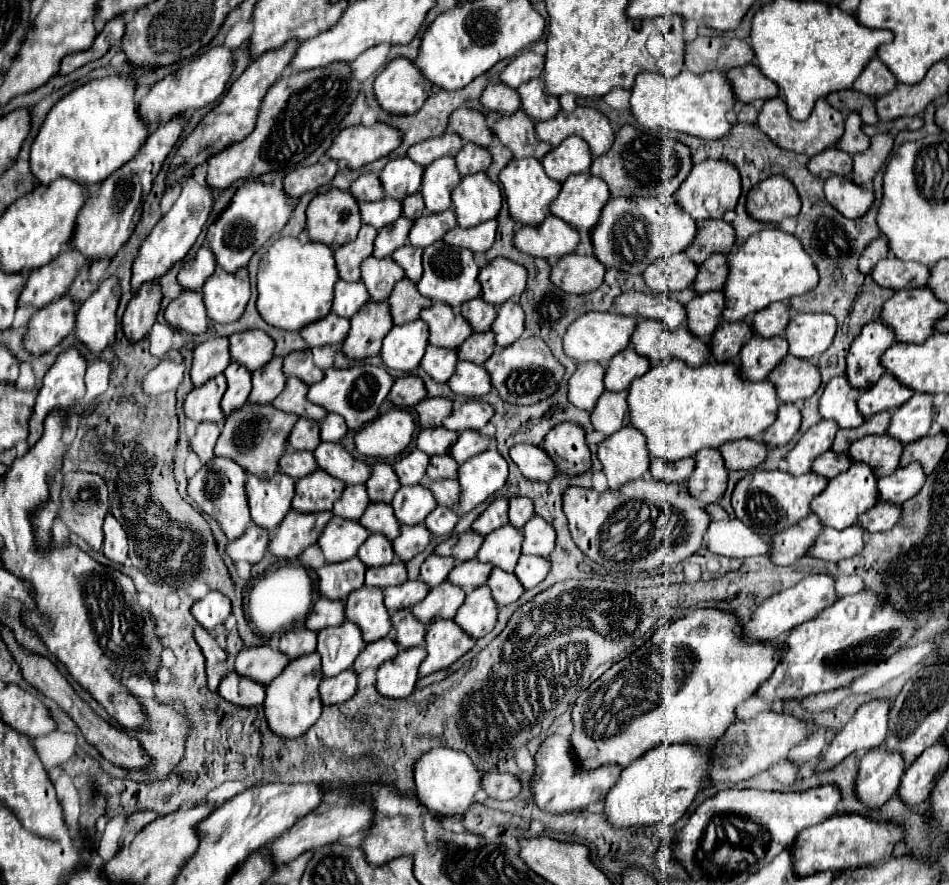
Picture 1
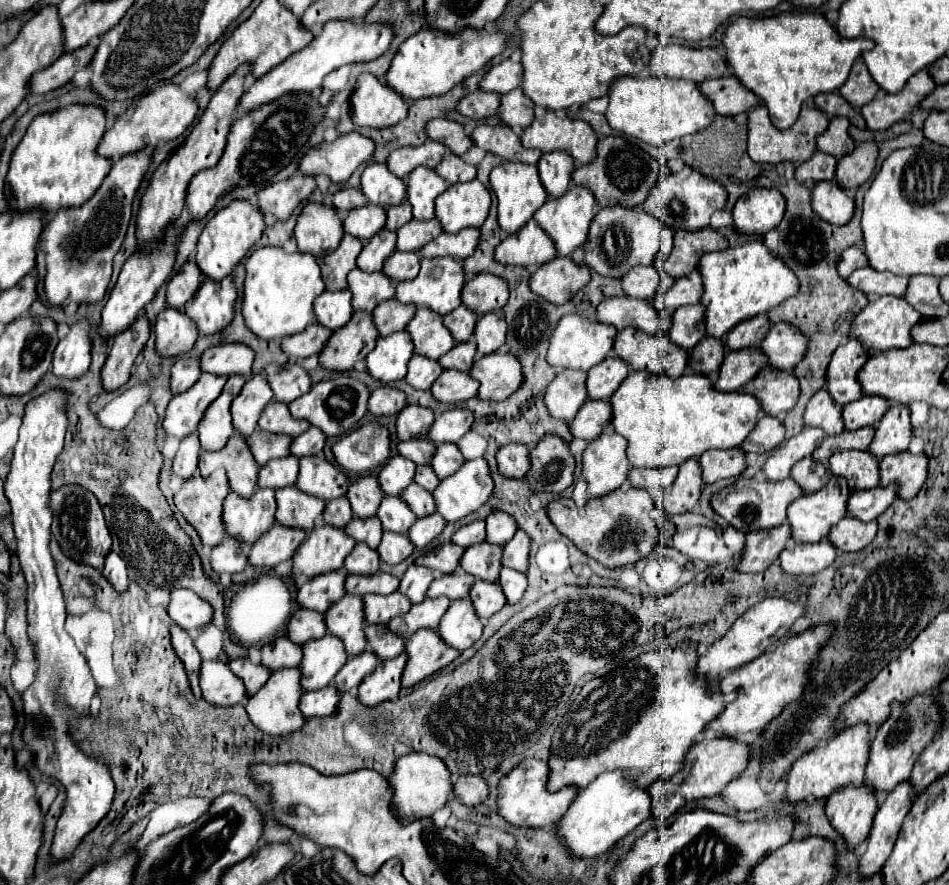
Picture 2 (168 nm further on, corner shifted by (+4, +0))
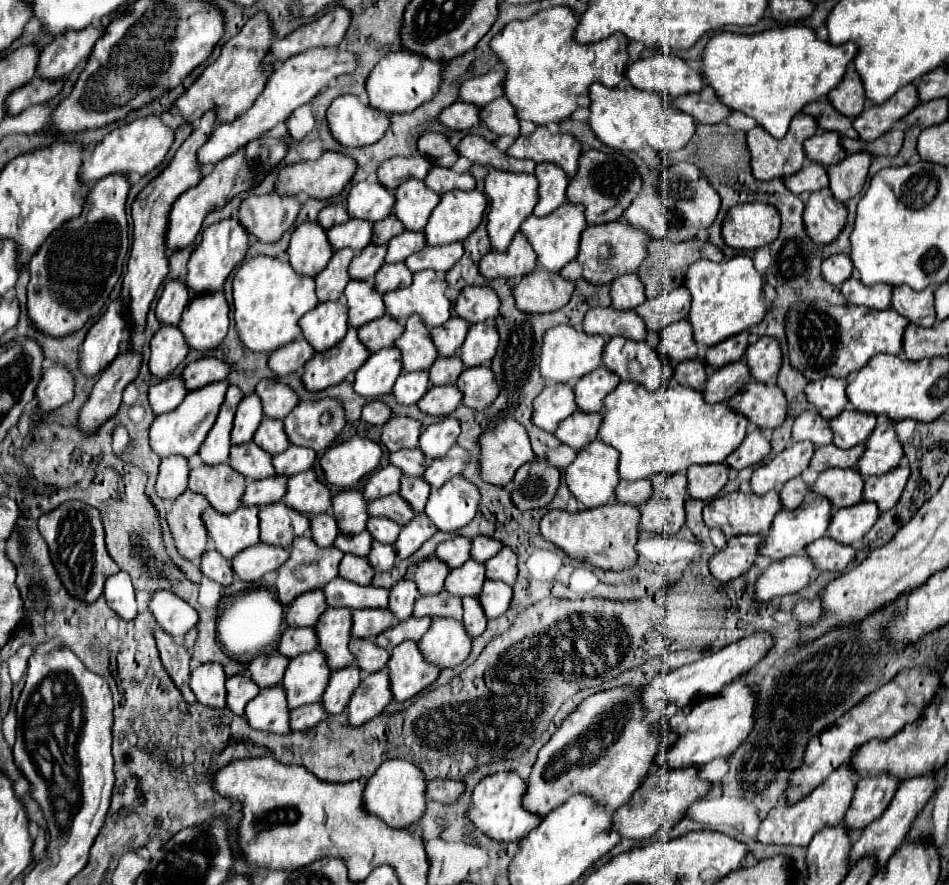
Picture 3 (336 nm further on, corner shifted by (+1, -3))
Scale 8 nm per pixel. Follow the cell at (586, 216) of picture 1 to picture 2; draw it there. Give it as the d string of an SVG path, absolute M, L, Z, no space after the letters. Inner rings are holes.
M571 185L561 197L551 197L547 203L543 203L537 209L537 213L533 215L533 219L543 227L543 231L549 233L549 237L555 241L557 255L563 257L585 243L585 237L589 233L589 225L595 217L595 211L597 211L595 195L589 189L583 189L581 185Z

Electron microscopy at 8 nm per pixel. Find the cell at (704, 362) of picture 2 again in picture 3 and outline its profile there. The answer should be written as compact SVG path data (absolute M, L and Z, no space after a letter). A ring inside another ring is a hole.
M686 360L674 368L674 378L678 384L702 390L702 384L706 382L706 364L702 360Z

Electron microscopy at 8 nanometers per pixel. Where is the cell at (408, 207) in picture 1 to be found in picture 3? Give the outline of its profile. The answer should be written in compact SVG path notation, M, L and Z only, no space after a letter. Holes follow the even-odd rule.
M388 216L380 222L374 222L374 226L372 226L374 244L386 244L392 236L398 236L400 232L404 232L404 226L396 216Z

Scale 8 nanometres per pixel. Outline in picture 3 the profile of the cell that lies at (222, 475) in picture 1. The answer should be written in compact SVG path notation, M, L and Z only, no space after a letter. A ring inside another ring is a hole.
M186 490L174 500L170 512L166 514L166 522L178 554L192 564L200 562L200 556L208 544L208 534L200 518L204 508L208 508L206 498L202 494Z

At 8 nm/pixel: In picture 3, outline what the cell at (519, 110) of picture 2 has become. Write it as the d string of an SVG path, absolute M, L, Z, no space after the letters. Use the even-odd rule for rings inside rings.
M498 98L498 100L492 100L490 104L482 106L480 120L498 136L504 136L504 134L510 134L514 138L518 136L520 124L518 124L514 108L510 106L510 102L506 98Z

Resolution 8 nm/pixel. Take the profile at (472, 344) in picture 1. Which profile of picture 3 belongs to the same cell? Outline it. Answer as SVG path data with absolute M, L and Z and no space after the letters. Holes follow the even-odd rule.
M452 356L452 358L438 358L428 374L430 374L430 384L432 386L442 386L442 384L456 384L458 376L462 374L464 366L462 366L462 360L458 356Z

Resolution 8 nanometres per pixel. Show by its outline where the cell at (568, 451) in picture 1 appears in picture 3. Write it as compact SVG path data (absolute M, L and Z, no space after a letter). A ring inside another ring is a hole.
M532 460L518 468L512 480L512 504L526 512L548 506L560 484L560 472L548 462Z

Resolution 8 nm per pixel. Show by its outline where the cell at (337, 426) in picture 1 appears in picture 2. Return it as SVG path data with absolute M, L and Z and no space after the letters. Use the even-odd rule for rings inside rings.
M309 427L305 433L301 433L299 437L293 439L291 445L291 455L295 457L305 457L305 455L317 455L323 451L327 437L323 437L321 429Z

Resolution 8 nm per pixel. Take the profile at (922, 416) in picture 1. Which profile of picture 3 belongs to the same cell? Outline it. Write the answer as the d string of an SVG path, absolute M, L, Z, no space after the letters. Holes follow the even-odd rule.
M878 422L866 442L862 458L858 460L858 472L862 476L880 476L896 468L902 456L904 452L896 438L894 422Z

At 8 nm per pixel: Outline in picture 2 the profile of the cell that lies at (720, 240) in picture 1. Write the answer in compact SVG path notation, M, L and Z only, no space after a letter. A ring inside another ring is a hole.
M711 227L699 231L677 231L673 251L665 261L665 271L675 279L685 277L687 273L691 273L691 269L697 267L699 257L727 247L729 247L727 239Z

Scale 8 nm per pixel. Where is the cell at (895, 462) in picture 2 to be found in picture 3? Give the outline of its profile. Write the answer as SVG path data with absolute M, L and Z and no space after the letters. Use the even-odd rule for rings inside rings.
M898 466L882 476L866 476L862 502L874 502L880 512L888 512L900 500L900 494L908 482L910 468Z

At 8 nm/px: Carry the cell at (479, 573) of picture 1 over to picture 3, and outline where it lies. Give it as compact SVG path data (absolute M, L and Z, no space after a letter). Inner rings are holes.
M440 592L438 596L418 596L414 602L412 616L430 616L430 618L462 618L462 600L448 596L448 592Z

